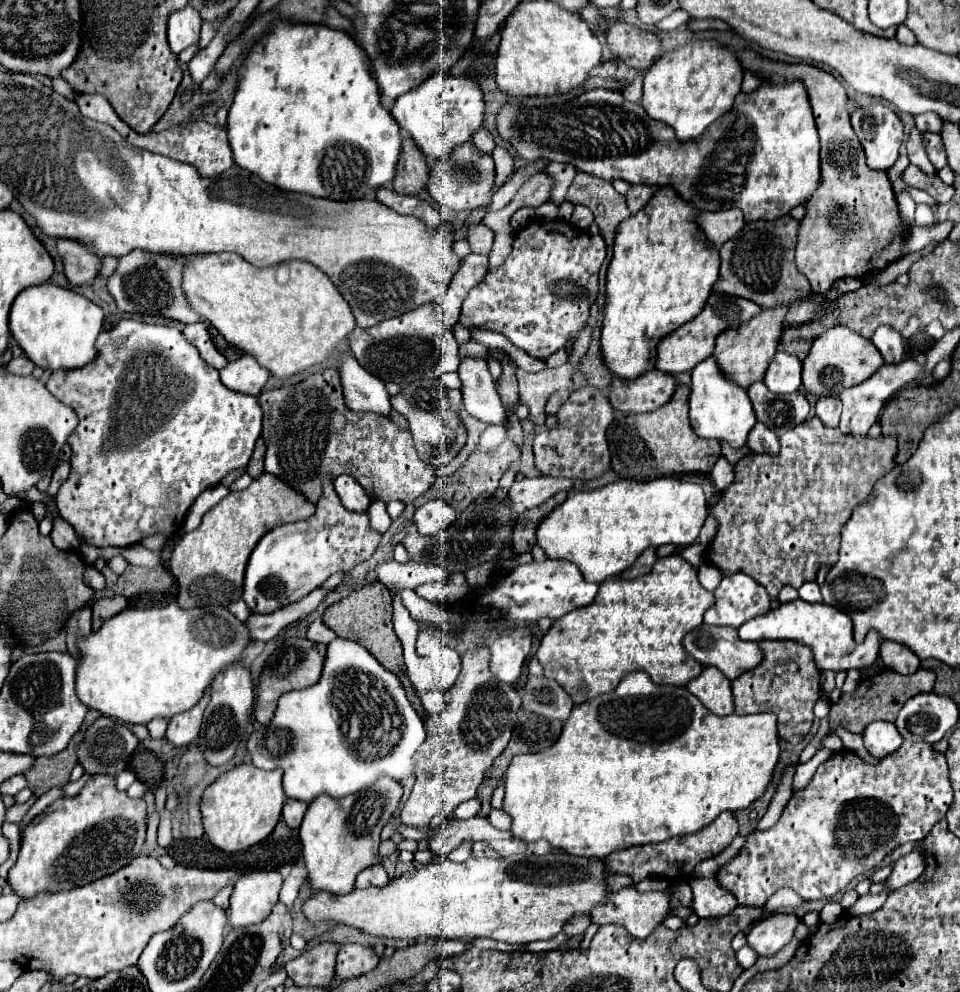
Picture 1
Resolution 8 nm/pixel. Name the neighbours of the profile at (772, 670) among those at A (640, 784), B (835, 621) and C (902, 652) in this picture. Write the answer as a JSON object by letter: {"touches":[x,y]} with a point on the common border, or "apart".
{"A":{"touches":[763,712]},"B":{"touches":[799,643]},"C":"apart"}

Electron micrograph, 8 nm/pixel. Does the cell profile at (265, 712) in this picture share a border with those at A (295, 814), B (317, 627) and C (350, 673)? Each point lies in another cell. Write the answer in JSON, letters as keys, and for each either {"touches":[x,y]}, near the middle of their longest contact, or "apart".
{"A":"apart","B":{"touches":[314,642]},"C":{"touches":[296,689]}}

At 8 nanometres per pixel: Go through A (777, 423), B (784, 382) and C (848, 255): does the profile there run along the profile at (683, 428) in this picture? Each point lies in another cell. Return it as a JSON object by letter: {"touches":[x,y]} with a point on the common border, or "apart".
{"A":"apart","B":"apart","C":"apart"}

